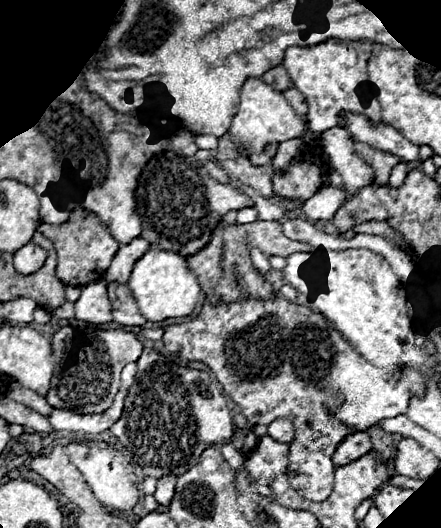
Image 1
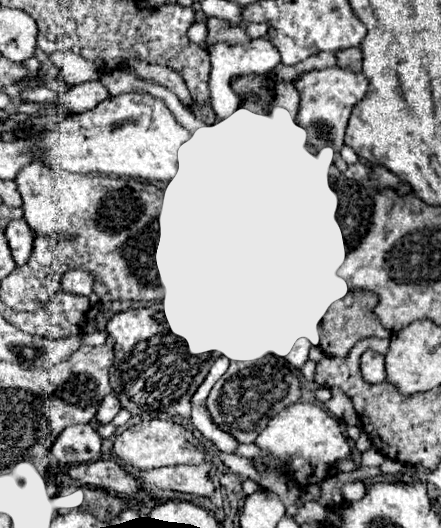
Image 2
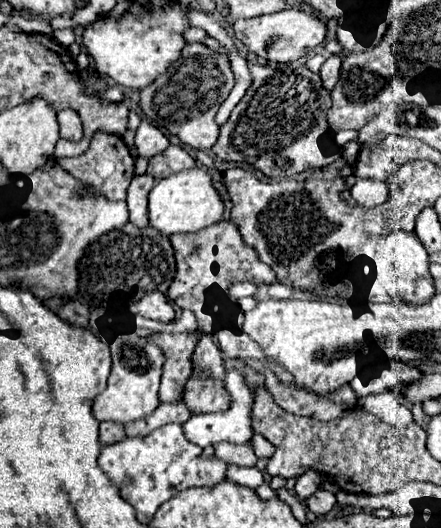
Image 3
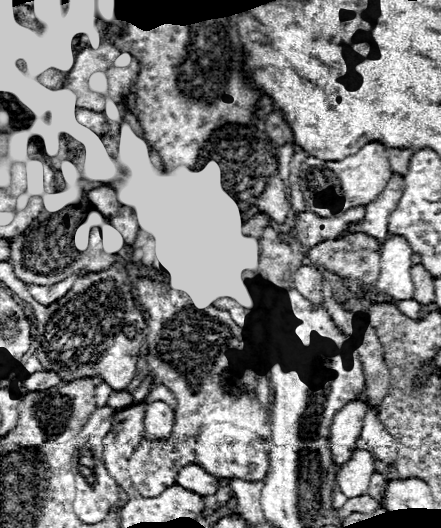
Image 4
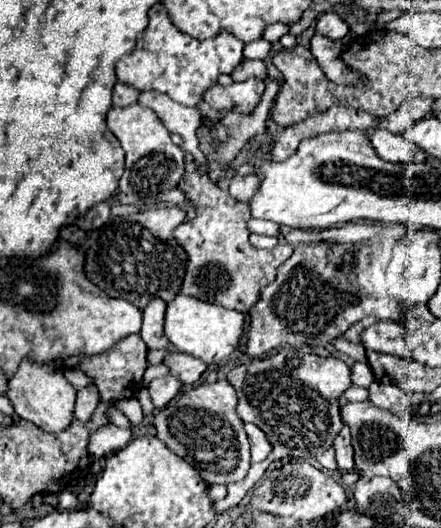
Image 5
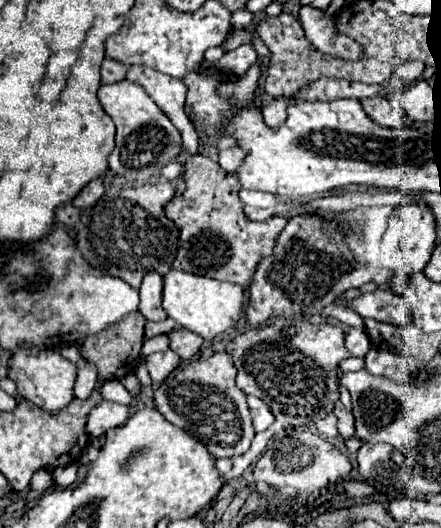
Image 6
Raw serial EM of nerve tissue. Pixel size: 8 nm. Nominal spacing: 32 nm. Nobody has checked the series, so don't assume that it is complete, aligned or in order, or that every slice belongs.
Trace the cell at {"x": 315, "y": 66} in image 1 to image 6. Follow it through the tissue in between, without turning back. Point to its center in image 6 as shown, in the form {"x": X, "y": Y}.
{"x": 173, "y": 43}

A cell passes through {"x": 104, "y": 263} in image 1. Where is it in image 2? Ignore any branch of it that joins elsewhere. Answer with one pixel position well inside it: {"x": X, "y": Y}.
{"x": 343, "y": 317}

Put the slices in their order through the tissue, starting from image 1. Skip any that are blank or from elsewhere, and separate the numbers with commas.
1, 2, 3, 4, 5, 6

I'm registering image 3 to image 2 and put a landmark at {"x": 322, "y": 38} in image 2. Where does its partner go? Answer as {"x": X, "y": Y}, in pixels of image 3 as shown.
{"x": 140, "y": 452}

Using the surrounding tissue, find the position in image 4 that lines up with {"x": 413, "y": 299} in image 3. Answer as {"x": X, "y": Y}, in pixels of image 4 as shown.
{"x": 267, "y": 463}

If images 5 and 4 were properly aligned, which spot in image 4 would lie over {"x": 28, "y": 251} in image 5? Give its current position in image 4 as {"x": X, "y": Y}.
{"x": 242, "y": 65}

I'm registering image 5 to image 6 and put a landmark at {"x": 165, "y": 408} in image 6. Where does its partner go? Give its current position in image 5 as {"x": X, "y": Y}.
{"x": 165, "y": 434}

